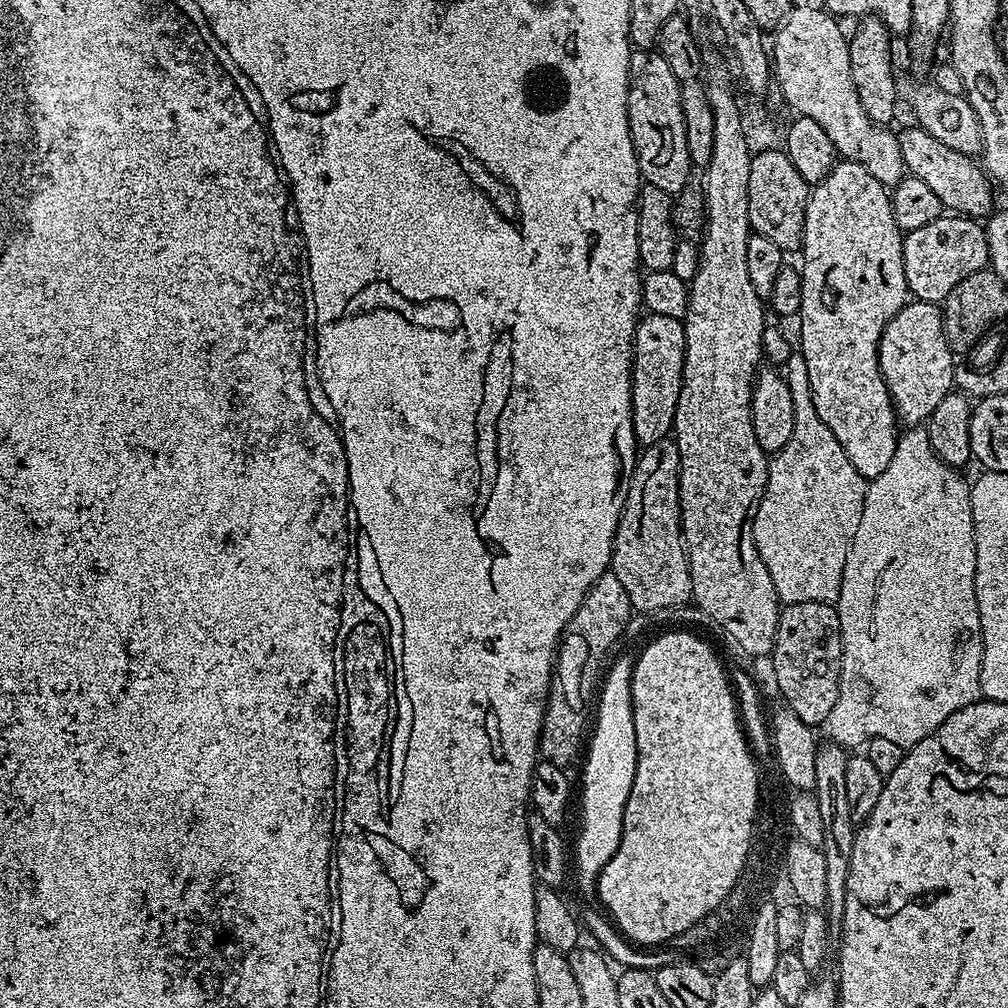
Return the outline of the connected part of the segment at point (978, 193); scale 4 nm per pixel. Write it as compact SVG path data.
M917 124L899 129L897 140L899 149L902 150L905 171L911 176L922 179L922 182L938 195L941 205L947 211L976 220L992 214L996 206L994 186L983 167L971 157L932 138Z

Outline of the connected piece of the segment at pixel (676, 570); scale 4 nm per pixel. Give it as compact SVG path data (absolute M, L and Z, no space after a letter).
M675 439L649 444L636 457L628 497L612 543L610 571L626 589L633 613L675 610L692 600L688 550L680 526L680 455Z

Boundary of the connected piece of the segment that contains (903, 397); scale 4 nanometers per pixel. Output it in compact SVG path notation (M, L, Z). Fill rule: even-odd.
M913 299L885 326L880 339L880 369L899 423L920 426L934 414L934 406L954 388L954 353L944 333L944 313L939 303Z

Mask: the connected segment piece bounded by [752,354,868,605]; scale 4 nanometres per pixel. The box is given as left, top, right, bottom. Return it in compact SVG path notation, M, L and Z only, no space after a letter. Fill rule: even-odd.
M793 354L786 365L786 379L794 398L794 434L790 442L782 446L768 461L768 481L758 514L752 523L754 546L774 578L774 590L781 605L794 602L826 602L835 604L840 596L842 570L846 566L846 554L852 549L852 539L862 518L862 506L868 489L865 478L854 470L854 462L846 458L842 442L834 438L830 426L818 418L814 410L814 398L810 390L810 374L806 374L803 356Z

